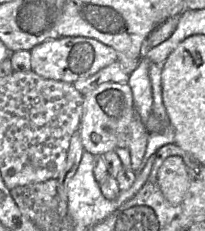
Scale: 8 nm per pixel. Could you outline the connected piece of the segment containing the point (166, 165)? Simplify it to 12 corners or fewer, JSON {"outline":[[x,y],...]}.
{"outline":[[179,156],[165,159],[157,179],[165,199],[180,205],[189,175]]}

